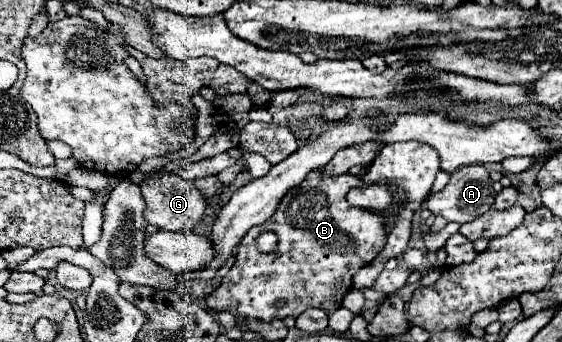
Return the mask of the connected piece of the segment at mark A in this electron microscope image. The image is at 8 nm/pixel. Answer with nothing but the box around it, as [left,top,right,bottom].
[424,165,496,223]

